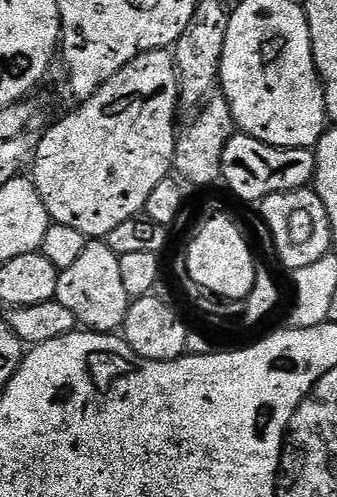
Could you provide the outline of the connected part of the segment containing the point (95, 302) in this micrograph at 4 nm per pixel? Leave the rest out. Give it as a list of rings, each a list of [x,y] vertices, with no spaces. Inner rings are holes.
[[[94,240],[87,244],[84,252],[80,252],[74,264],[59,273],[55,299],[61,306],[68,308],[68,312],[72,312],[75,323],[87,330],[114,332],[126,319],[132,300],[128,292],[124,292],[118,259],[118,255],[107,248],[105,241]]]

